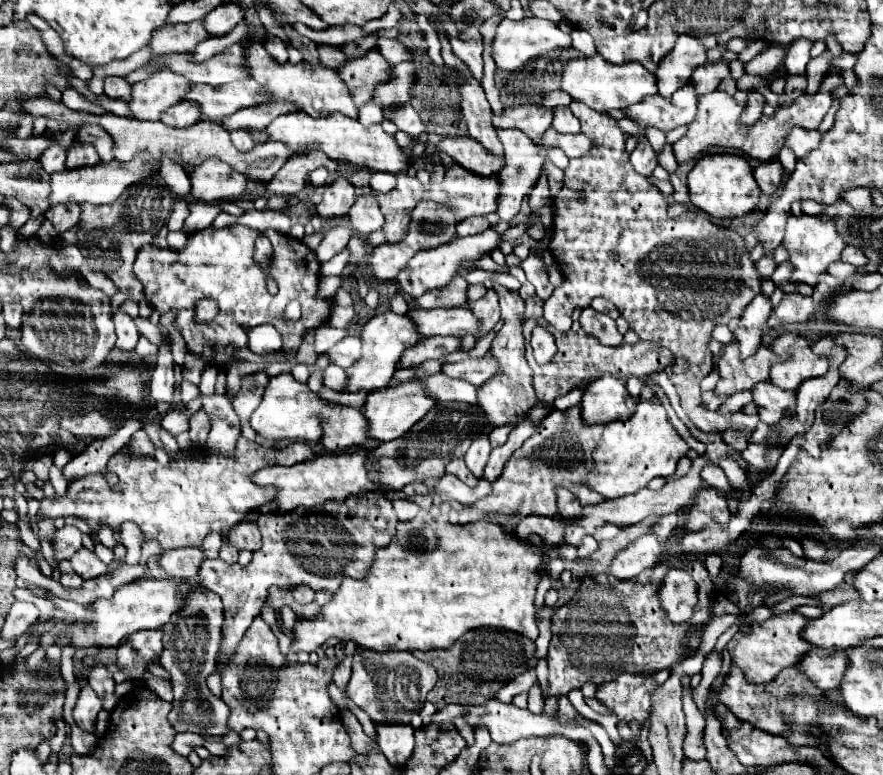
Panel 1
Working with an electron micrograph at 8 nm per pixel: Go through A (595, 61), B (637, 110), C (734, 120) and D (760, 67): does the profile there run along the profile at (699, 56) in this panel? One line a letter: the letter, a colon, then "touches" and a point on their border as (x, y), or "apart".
A: touches (656, 82)
B: touches (672, 92)
C: apart
D: apart

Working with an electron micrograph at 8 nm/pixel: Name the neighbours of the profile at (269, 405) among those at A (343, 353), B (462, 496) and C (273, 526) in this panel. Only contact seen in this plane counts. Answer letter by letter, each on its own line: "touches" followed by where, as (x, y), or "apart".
A: apart
B: apart
C: apart

